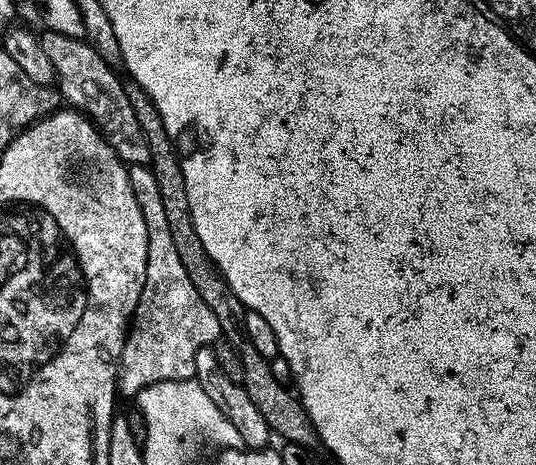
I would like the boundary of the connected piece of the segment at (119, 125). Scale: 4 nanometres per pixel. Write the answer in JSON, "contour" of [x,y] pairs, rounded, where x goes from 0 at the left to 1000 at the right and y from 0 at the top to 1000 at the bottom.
{"contour":[[[88,71],[78,77],[78,88],[103,142],[108,202],[125,211],[123,228],[162,249],[192,284],[200,310],[222,331],[229,351],[276,357],[282,346],[278,303],[271,303],[263,260],[256,260],[248,217],[241,217],[239,181],[222,172],[215,155],[220,151],[198,135],[185,108],[162,84]]]}

